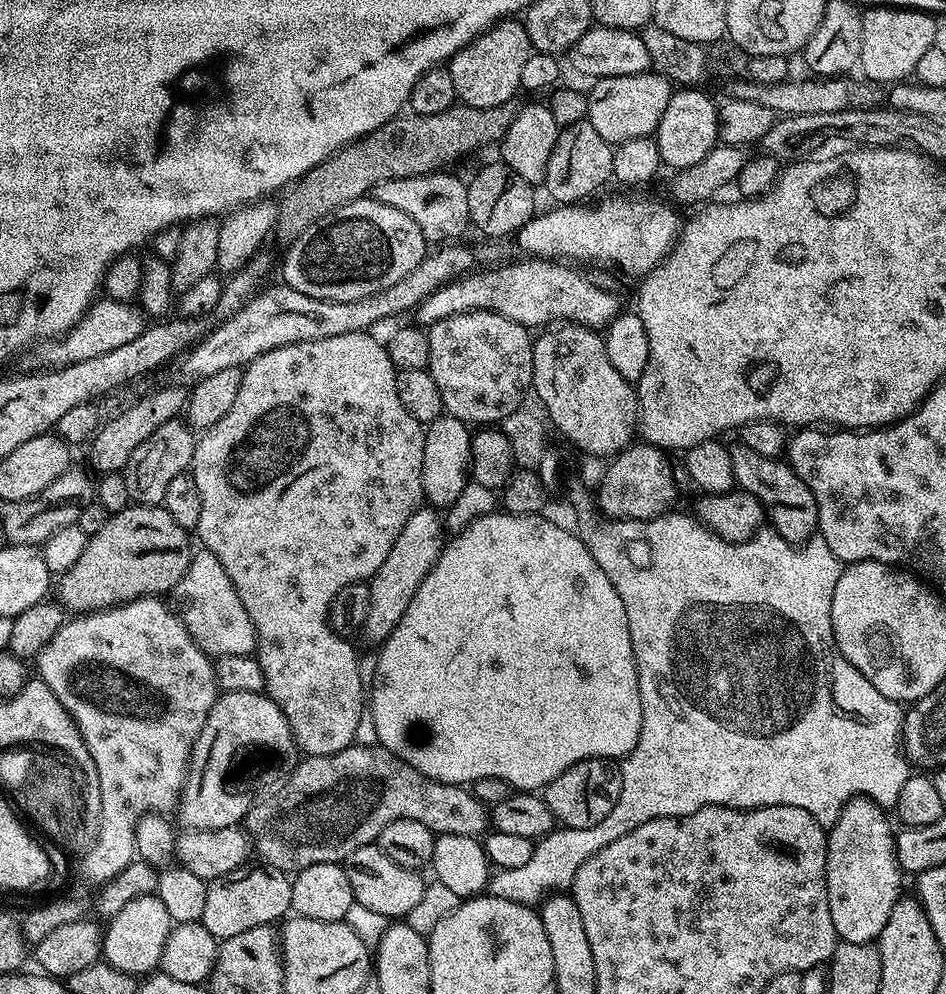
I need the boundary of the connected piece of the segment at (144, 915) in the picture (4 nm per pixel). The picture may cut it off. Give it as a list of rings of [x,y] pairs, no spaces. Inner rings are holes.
[[[159,895],[134,898],[113,920],[107,921],[106,931],[102,936],[103,959],[110,966],[137,978],[155,973],[161,967],[173,927],[174,922],[170,918],[170,913],[166,911],[166,906],[162,906]]]

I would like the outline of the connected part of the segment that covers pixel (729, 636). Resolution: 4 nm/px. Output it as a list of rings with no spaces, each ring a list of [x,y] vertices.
[[[677,510],[669,511],[663,516],[652,520],[614,520],[604,524],[588,524],[579,529],[578,535],[589,550],[592,551],[594,562],[602,566],[606,578],[618,590],[618,598],[622,598],[622,606],[626,606],[626,622],[630,622],[630,642],[634,646],[634,658],[638,670],[638,690],[642,698],[642,730],[636,743],[636,749],[623,757],[619,765],[620,793],[618,802],[614,802],[614,810],[598,822],[598,826],[589,828],[557,827],[548,836],[541,836],[535,841],[534,854],[524,865],[514,870],[501,868],[491,873],[487,891],[498,898],[506,898],[510,902],[518,902],[529,906],[539,905],[546,894],[555,890],[571,889],[576,871],[586,858],[598,854],[604,846],[610,846],[622,834],[630,834],[634,826],[642,826],[642,822],[650,822],[654,818],[667,816],[685,816],[694,814],[694,810],[702,810],[707,804],[726,806],[727,808],[761,808],[762,806],[798,806],[798,810],[806,810],[819,824],[831,826],[849,803],[863,798],[877,804],[884,810],[895,809],[898,794],[910,775],[910,761],[902,747],[905,709],[886,694],[878,694],[866,678],[838,650],[834,630],[832,629],[832,603],[834,602],[834,586],[838,586],[838,578],[842,571],[842,562],[826,546],[819,534],[812,537],[807,544],[796,547],[788,544],[771,527],[765,526],[752,539],[741,544],[728,544],[715,536],[709,528],[691,515],[683,516]]]

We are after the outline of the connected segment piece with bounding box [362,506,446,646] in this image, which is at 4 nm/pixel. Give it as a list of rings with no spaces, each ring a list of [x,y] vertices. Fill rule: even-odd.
[[[422,506],[418,509],[410,518],[410,522],[402,526],[402,534],[394,538],[394,546],[390,546],[386,562],[382,562],[382,566],[378,566],[371,580],[367,581],[370,590],[370,614],[366,614],[362,632],[373,640],[373,645],[383,644],[384,639],[394,630],[394,626],[398,626],[402,614],[406,614],[406,606],[410,606],[414,594],[418,594],[418,586],[422,586],[426,574],[434,570],[446,543],[444,524],[439,515],[441,516],[441,513],[432,506]]]

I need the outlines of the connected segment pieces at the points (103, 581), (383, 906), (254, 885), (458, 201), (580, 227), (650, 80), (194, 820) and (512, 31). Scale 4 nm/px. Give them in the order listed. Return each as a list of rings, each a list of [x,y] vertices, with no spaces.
[[[133,503],[126,510],[111,513],[106,526],[89,536],[82,558],[59,577],[59,603],[83,614],[144,596],[160,598],[171,593],[192,561],[194,545],[188,536],[189,529],[178,526],[162,506]]]
[[[379,843],[358,846],[358,850],[343,861],[342,867],[346,870],[346,878],[350,878],[353,901],[366,906],[366,910],[374,910],[374,914],[382,914],[386,918],[407,918],[410,910],[422,902],[426,887],[426,880],[420,877],[423,875],[415,868],[398,866],[394,858],[381,850]]]
[[[245,866],[217,880],[207,881],[206,907],[202,910],[199,923],[210,930],[217,941],[223,942],[238,934],[246,934],[246,930],[254,930],[254,926],[275,925],[276,920],[283,921],[289,915],[292,906],[291,879],[278,868],[252,867]]]
[[[439,170],[426,176],[384,180],[376,185],[374,199],[386,206],[394,206],[394,210],[402,210],[422,230],[425,241],[432,246],[443,246],[461,239],[464,231],[470,228],[470,202],[468,186],[462,179],[450,176],[449,171]]]
[[[628,194],[632,196],[608,196],[605,200],[600,200],[597,204],[593,202],[577,202],[569,204],[567,206],[552,206],[549,212],[541,211],[539,214],[533,216],[530,222],[526,222],[526,226],[515,233],[514,241],[521,248],[523,255],[528,258],[539,258],[542,260],[551,260],[555,262],[571,262],[570,260],[581,260],[584,264],[613,264],[620,272],[625,272],[628,276],[636,276],[635,278],[643,278],[648,275],[649,272],[653,272],[662,261],[668,257],[669,252],[672,251],[673,245],[676,243],[681,231],[682,231],[682,219],[667,204],[664,200],[655,200],[652,196],[636,196],[640,194]]]
[[[655,70],[625,76],[601,76],[593,84],[596,85],[586,92],[587,121],[613,146],[630,142],[630,138],[652,136],[658,122],[662,122],[662,114],[674,91],[673,82]]]
[[[220,692],[196,739],[196,745],[192,747],[192,761],[188,764],[188,777],[184,781],[184,791],[178,805],[178,813],[184,818],[185,825],[188,828],[237,827],[258,800],[258,796],[248,792],[243,784],[244,775],[271,760],[272,776],[276,782],[287,780],[298,763],[296,738],[282,710],[264,692]]]
[[[519,19],[501,20],[447,61],[450,78],[454,78],[457,101],[468,107],[494,107],[517,95],[521,91],[526,58],[530,58],[533,51],[530,38]]]

